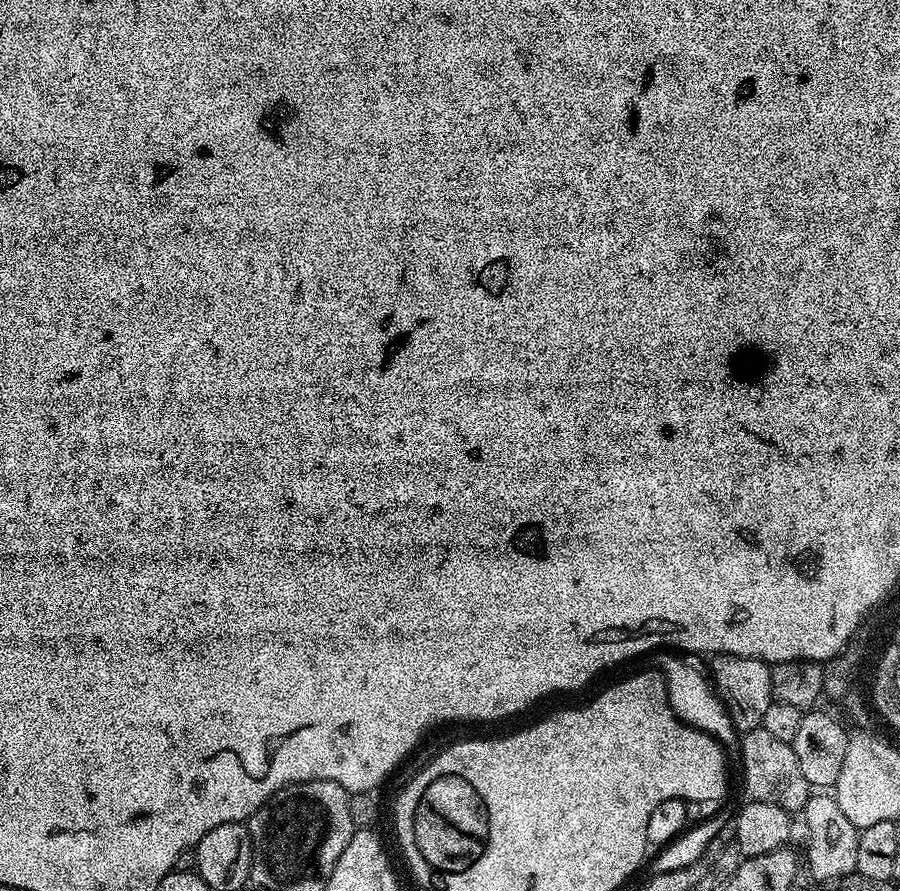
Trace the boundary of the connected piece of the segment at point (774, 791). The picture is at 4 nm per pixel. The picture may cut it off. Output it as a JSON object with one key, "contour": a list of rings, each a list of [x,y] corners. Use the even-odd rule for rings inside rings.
{"contour":[[[755,728],[743,733],[740,741],[740,764],[744,768],[744,788],[751,799],[758,802],[774,802],[782,810],[796,814],[804,807],[810,795],[810,786],[802,778],[802,769],[791,744],[774,738],[765,728]]]}

